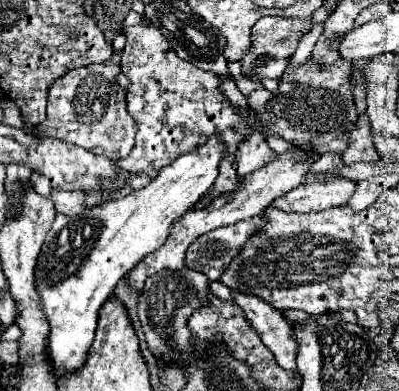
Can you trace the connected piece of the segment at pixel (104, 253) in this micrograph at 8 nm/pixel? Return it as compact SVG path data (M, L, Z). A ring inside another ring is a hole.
M214 135L198 149L180 155L166 169L160 169L158 177L146 187L122 199L110 199L76 217L56 213L36 265L36 289L50 323L48 355L56 373L76 371L84 365L94 341L100 307L136 263L162 247L170 225L204 197L218 177L222 157L226 157L226 143Z

